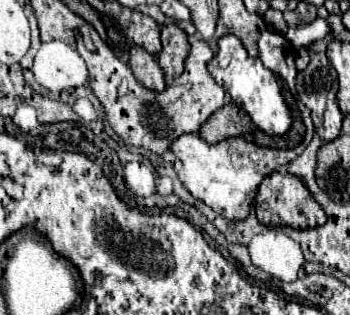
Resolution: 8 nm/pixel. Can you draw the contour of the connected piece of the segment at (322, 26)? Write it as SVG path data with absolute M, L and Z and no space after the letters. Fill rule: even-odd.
M317 17L317 19L315 19L313 23L309 23L309 25L303 25L303 27L297 27L297 29L289 27L289 31L287 31L285 37L287 37L287 41L289 41L295 49L301 49L301 47L307 47L307 45L323 39L329 31L331 31L329 23L327 23L325 19L321 19L321 17Z

